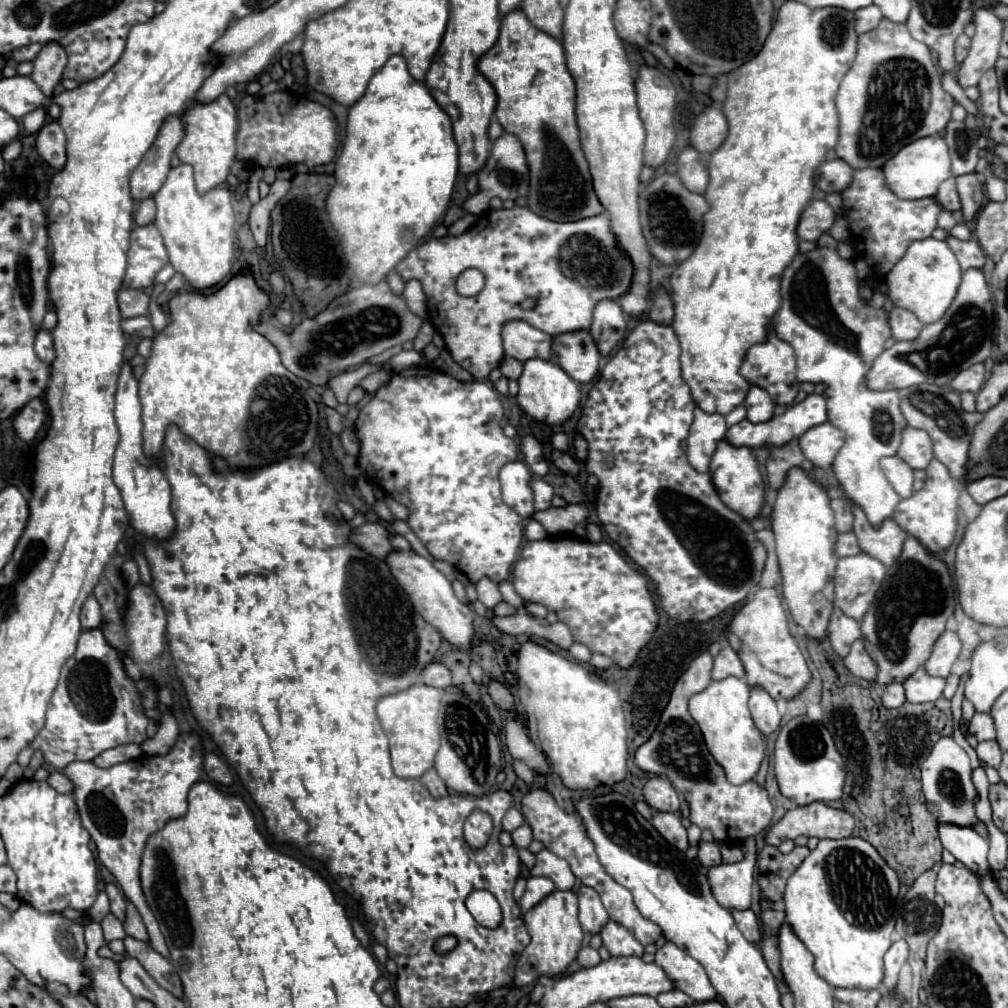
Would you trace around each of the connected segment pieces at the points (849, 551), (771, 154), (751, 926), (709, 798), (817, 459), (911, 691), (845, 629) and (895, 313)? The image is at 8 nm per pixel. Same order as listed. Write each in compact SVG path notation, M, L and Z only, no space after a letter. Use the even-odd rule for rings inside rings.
M841 533L839 537L837 537L837 545L835 545L835 553L837 553L837 557L847 557L847 555L855 555L855 553L859 553L861 549L859 549L859 545L857 545L857 537L855 537L855 533Z
M785 1L777 13L777 19L773 23L771 33L767 35L767 41L763 49L753 57L751 61L743 63L739 69L733 69L727 75L727 101L723 105L723 113L729 123L729 135L725 143L709 157L709 187L705 191L705 199L711 205L711 209L703 215L703 235L693 251L693 255L683 261L675 273L671 275L671 299L675 305L675 321L673 321L673 331L681 343L681 373L687 385L691 387L691 395L695 397L695 403L705 411L705 413L721 413L727 415L735 407L739 407L749 391L749 383L739 375L739 367L743 361L745 351L759 341L765 341L767 337L767 327L771 323L773 313L781 305L781 295L779 295L779 281L783 269L793 261L797 255L797 235L795 227L797 221L803 213L803 209L809 205L815 183L813 183L813 173L815 169L823 163L825 153L835 147L837 135L839 135L839 115L835 107L835 95L841 85L841 79L845 73L851 69L857 53L857 33L855 33L855 17L851 11L839 9L839 7L821 7L821 9L811 9L805 3L799 1Z
M733 909L733 911L731 911L731 915L733 915L733 919L735 919L735 923L737 923L739 931L743 933L743 937L745 937L747 941L757 943L757 941L761 939L759 921L757 921L757 915L753 913L753 909L743 909L743 911Z
M701 651L689 665L689 669L679 677L671 691L671 699L661 715L661 721L651 735L651 739L641 745L635 753L635 763L639 769L647 773L657 773L667 777L677 791L681 791L691 807L689 821L701 829L709 829L717 843L725 845L741 845L741 841L749 835L757 835L765 827L769 827L773 811L767 797L767 791L761 789L755 781L747 781L743 785L731 785L725 779L723 769L715 763L711 753L705 747L699 725L687 711L687 701L691 695L703 691L711 683L711 667L713 655L709 651Z
M825 421L805 431L799 437L799 447L813 465L827 469L831 467L837 451L843 447L843 441L845 441L843 431Z
M919 667L905 683L905 697L909 703L931 703L943 697L945 679L933 677L925 671L925 667ZM915 675L915 677L913 677Z
M835 607L833 615L831 615L831 623L827 629L827 637L831 641L831 647L835 649L835 653L845 659L849 653L849 647L855 639L861 637L861 627L859 621L847 617L839 607Z
M893 307L889 311L889 327L891 327L893 339L909 341L921 333L923 323L911 311L907 311L903 307Z

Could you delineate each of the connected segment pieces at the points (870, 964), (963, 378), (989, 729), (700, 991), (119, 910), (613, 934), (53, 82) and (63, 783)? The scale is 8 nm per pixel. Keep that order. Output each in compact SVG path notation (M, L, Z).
M861 837L821 839L809 857L789 877L785 889L787 925L815 957L815 971L831 987L877 989L883 979L883 955L891 947L895 905L899 895L897 873L883 861L871 843Z
M977 363L977 365L965 369L963 373L959 373L951 381L951 389L955 389L957 393L963 393L963 391L977 393L981 389L983 381L985 381L985 367L983 367L983 363Z
M975 713L969 721L969 733L977 737L977 741L995 739L995 721L989 713Z
M667 941L655 953L655 963L665 969L665 973L675 981L675 987L687 993L693 1001L711 1001L717 997L713 985L707 979L705 969L699 961L689 957L675 943Z
M107 885L107 895L109 895L109 901L111 901L111 913L119 919L119 921L125 921L125 897L123 893L119 891L117 885Z
M607 921L599 935L611 955L643 955L643 945L633 937L629 929L615 921Z
M49 41L41 47L39 55L33 59L31 79L37 83L37 87L45 95L53 95L55 87L61 81L61 73L65 69L65 65L67 65L65 49L59 43Z
M49 773L47 783L49 783L55 791L59 791L59 793L71 793L71 789L73 789L71 781L69 781L63 773Z

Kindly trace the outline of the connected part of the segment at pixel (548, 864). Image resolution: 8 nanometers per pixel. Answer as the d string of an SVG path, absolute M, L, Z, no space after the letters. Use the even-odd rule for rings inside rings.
M543 849L535 855L535 865L531 869L531 875L549 877L557 889L573 889L575 875L571 873L565 859L553 855L549 849Z

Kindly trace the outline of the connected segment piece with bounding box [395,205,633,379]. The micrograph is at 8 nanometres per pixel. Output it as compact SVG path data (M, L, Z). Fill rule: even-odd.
M515 205L513 209L491 209L483 213L477 223L459 237L447 235L441 239L425 241L423 245L415 247L395 267L395 271L403 277L403 281L419 279L423 283L431 325L443 337L453 361L469 371L473 379L485 379L503 361L501 327L505 321L523 319L549 335L567 333L571 329L589 329L595 303L607 297L617 299L629 289L633 275L631 261L617 247L615 235L609 229L607 213L579 221L555 223L533 213L529 207L519 205ZM469 267L475 267L485 275L485 287L477 297L461 297L455 291L455 281L459 273ZM525 297L535 297L537 307L531 311L521 309L521 301Z

